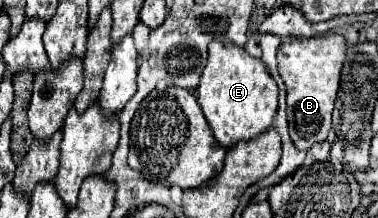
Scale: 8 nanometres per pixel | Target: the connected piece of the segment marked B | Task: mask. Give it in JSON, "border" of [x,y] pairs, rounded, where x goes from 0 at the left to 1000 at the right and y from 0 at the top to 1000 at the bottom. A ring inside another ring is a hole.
{"border":[[[865,151],[849,170],[754,170],[733,234],[738,280],[738,344],[759,399],[759,546],[765,546],[765,610],[775,656],[796,683],[823,683],[833,656],[849,656],[865,638],[865,610],[876,592],[876,509],[886,482],[886,445],[897,417],[897,362],[902,317],[918,252],[918,188],[907,161]]]}

